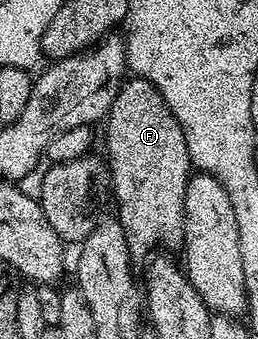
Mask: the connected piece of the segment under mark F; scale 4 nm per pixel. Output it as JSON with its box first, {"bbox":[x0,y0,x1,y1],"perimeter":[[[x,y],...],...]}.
{"bbox":[105,77,193,261],"perimeter":[[[131,77],[126,80],[119,87],[115,99],[112,101],[111,107],[108,109],[105,116],[105,124],[107,123],[107,155],[105,154],[105,167],[109,172],[109,179],[111,175],[111,187],[115,190],[115,203],[119,206],[117,218],[121,229],[125,229],[125,241],[127,248],[131,254],[132,260],[139,261],[142,255],[150,256],[151,250],[154,247],[175,247],[175,249],[182,248],[183,245],[183,210],[185,209],[185,193],[187,192],[187,181],[193,174],[191,165],[191,158],[189,157],[189,149],[185,145],[185,133],[181,129],[181,125],[177,121],[177,117],[173,117],[171,112],[171,104],[166,103],[161,97],[154,85],[149,81],[140,79],[138,77]]]}

